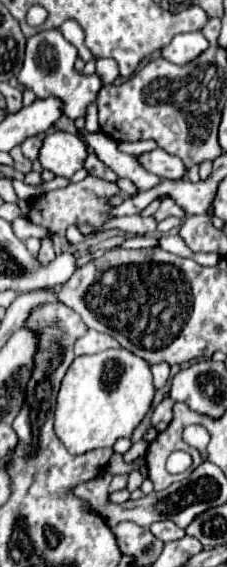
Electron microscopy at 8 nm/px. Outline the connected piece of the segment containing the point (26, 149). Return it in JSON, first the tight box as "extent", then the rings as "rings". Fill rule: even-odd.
{"extent":[22,136,42,160],"rings":[[[32,136],[28,138],[24,144],[22,144],[22,154],[28,158],[28,160],[36,160],[38,158],[38,152],[40,152],[40,146],[42,146],[42,140],[38,136]]]}

